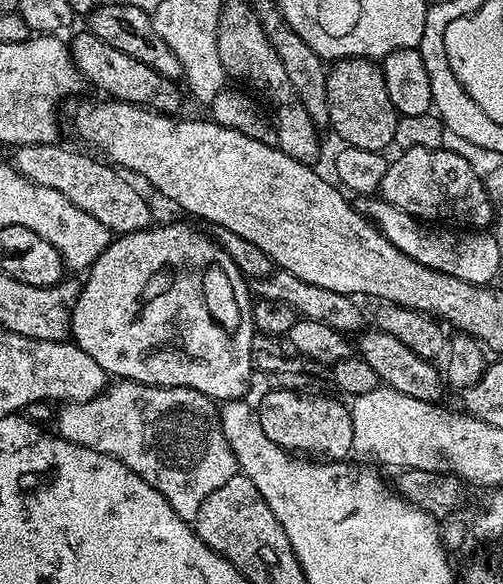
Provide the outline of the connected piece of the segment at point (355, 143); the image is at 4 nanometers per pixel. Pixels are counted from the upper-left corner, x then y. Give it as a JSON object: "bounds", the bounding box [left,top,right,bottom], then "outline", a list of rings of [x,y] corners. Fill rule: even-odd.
{"bounds":[328,59,398,152],"outline":[[[342,59],[331,64],[328,73],[328,108],[330,109],[330,117],[328,122],[331,130],[336,130],[336,135],[349,147],[357,147],[358,149],[374,150],[383,152],[386,147],[391,148],[393,146],[393,139],[395,137],[395,125],[398,120],[394,105],[390,101],[390,93],[386,93],[386,81],[384,80],[384,72],[379,62],[370,59]]]}

